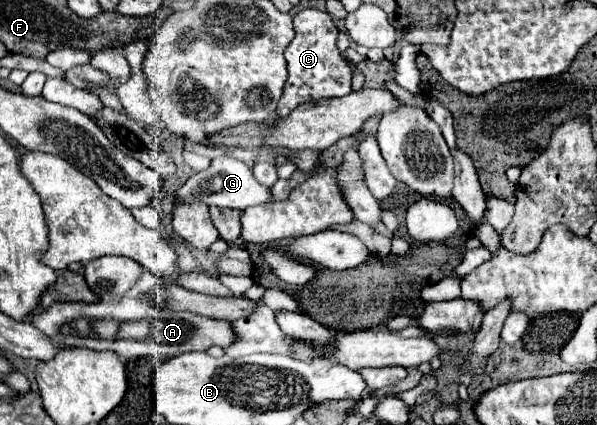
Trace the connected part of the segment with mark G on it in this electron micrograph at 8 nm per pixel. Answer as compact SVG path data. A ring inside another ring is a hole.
M220 155L216 157L210 167L202 173L194 173L178 191L176 191L176 197L184 199L184 201L202 201L206 205L216 205L216 207L228 207L228 209L246 209L246 207L252 207L252 205L262 205L262 203L270 203L274 201L272 199L272 191L270 187L264 187L260 183L256 183L256 177L254 177L254 171L234 159L234 157L228 157L228 155Z

